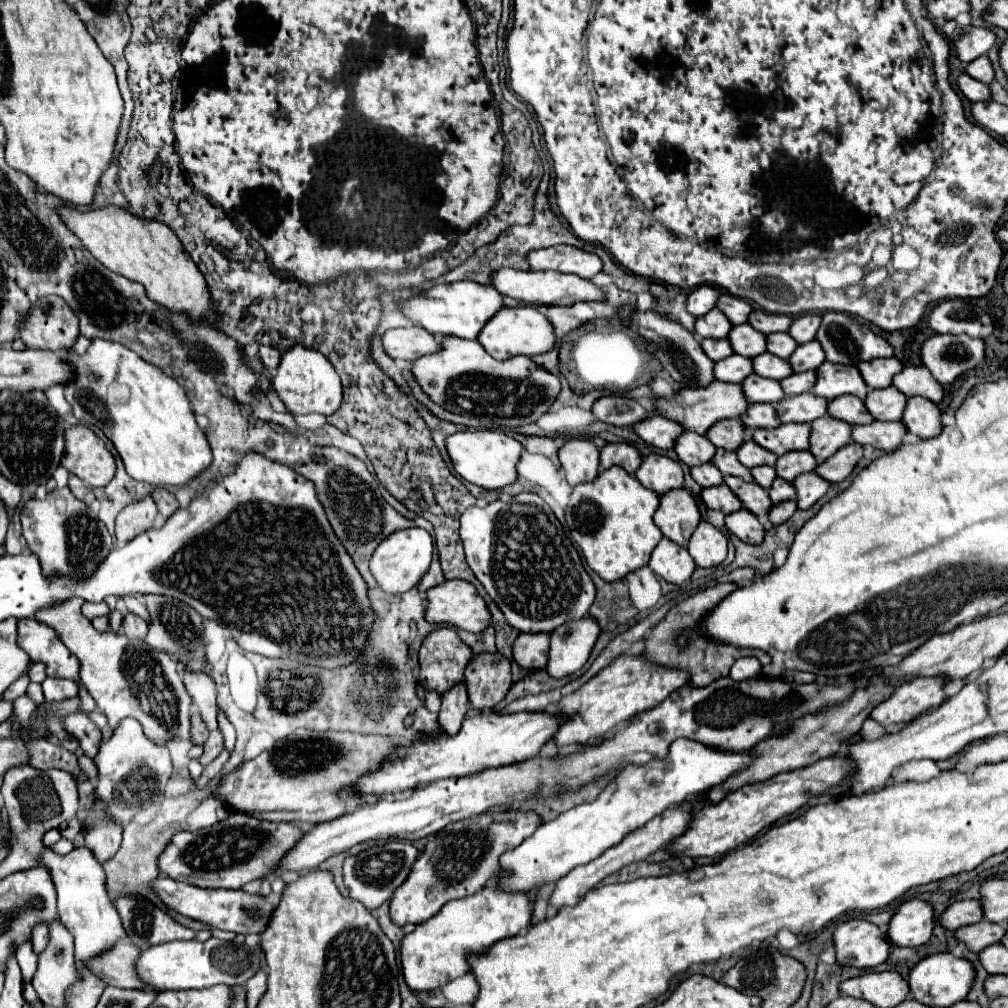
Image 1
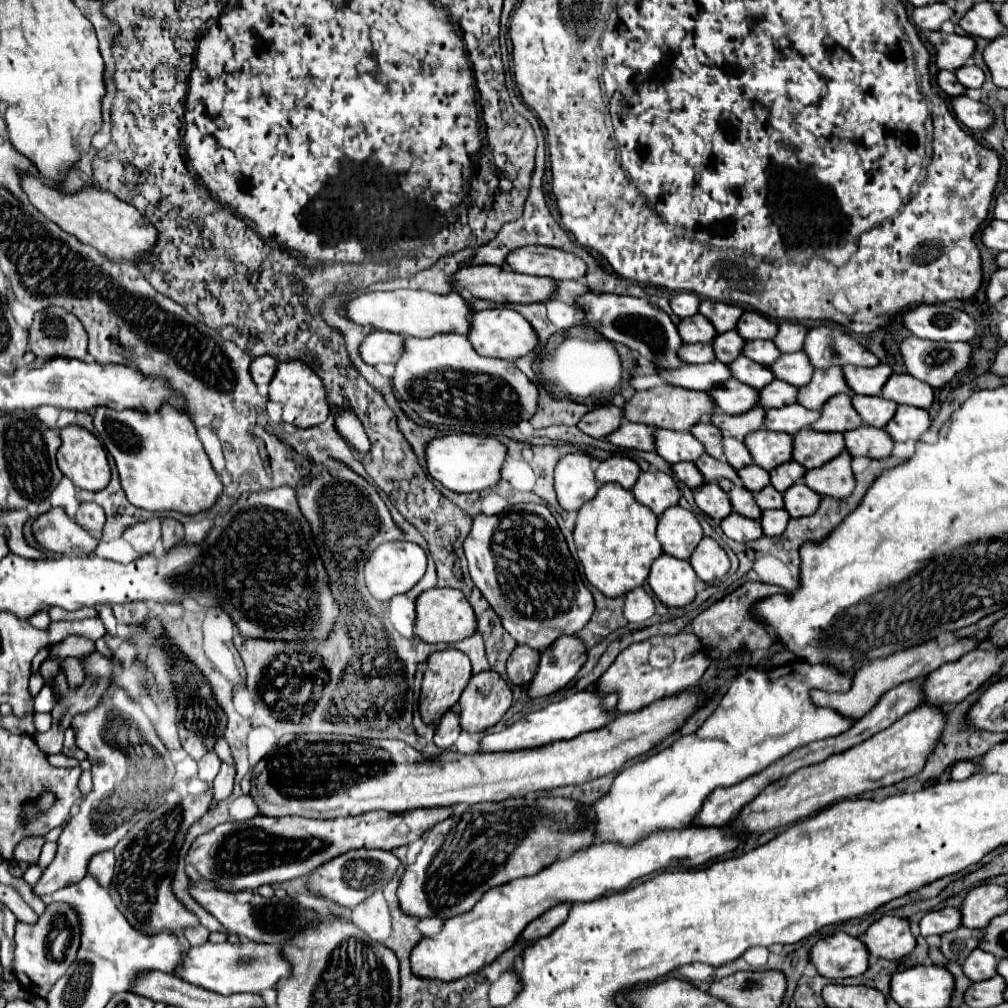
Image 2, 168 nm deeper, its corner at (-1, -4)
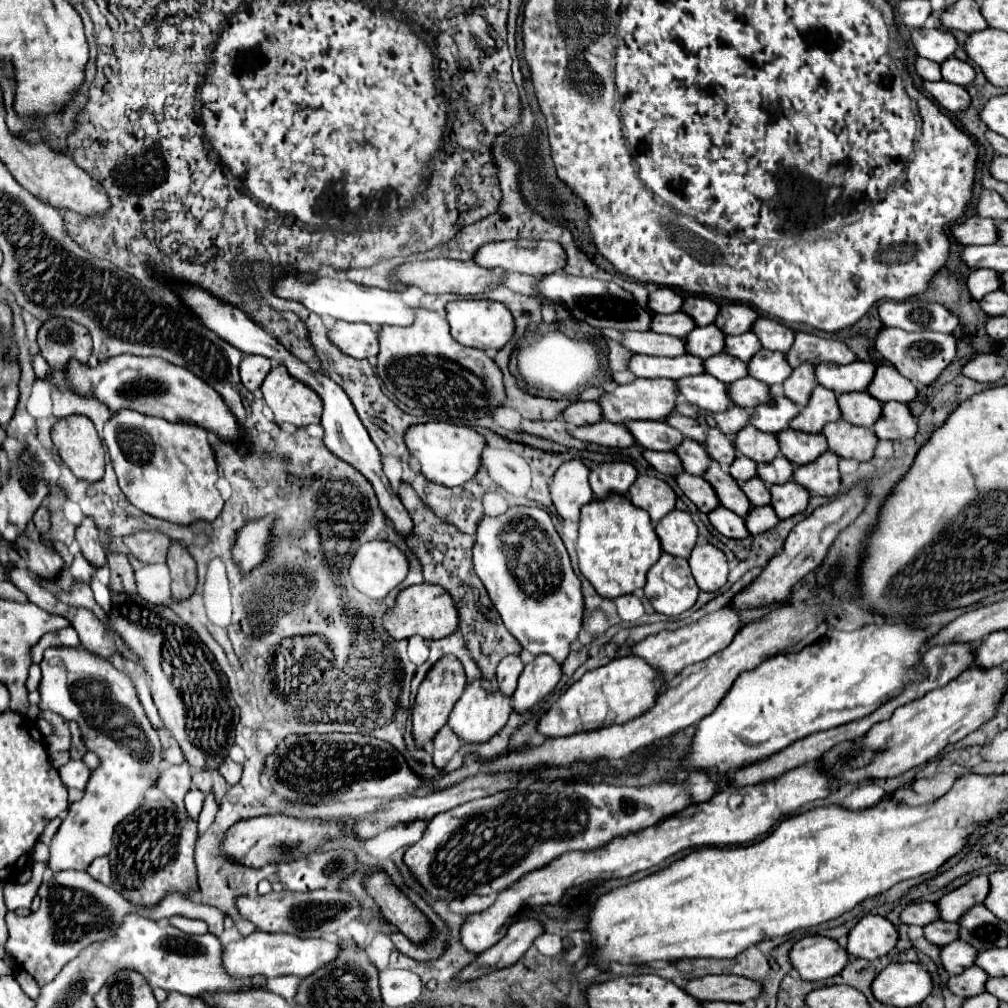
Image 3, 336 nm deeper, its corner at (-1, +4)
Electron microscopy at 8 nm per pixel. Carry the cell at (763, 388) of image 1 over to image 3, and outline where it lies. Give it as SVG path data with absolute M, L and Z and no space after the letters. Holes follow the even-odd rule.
M708 374L688 376L676 380L678 394L692 406L698 406L706 412L724 412L730 404L728 398L724 398L726 384L720 384L720 380L712 380Z

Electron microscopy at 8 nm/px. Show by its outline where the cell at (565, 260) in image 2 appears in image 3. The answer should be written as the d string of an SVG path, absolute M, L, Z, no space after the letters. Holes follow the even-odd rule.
M504 240L504 242L490 242L478 248L472 258L482 268L502 268L506 272L520 272L528 276L546 276L552 272L562 272L566 266L566 252L556 242L544 240Z

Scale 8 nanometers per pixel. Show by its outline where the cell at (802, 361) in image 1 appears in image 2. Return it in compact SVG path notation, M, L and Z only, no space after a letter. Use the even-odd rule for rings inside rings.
M792 352L792 354L782 354L776 364L770 366L774 376L800 388L802 384L808 384L812 380L814 366L810 364L810 358L806 352Z

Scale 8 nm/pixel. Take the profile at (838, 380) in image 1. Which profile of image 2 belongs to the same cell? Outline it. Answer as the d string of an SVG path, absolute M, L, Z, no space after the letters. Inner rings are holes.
M840 366L816 370L812 380L806 386L802 386L798 392L800 392L798 402L808 410L820 410L822 404L826 404L836 394L854 396L852 388L848 388L848 382L844 380L844 372Z

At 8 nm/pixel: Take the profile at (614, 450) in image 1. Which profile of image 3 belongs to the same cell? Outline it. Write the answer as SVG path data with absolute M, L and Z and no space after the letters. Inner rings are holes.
M604 462L590 474L590 488L594 498L602 500L610 494L628 494L628 488L636 480L636 470L628 462Z

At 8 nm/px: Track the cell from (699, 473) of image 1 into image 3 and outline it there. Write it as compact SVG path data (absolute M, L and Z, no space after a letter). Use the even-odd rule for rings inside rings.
M644 450L642 456L660 474L676 476L676 474L680 474L684 470L682 468L682 462L678 460L678 456L674 452L652 452L652 450Z

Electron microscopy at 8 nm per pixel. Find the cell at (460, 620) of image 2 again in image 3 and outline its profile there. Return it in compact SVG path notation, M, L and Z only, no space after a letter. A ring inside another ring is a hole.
M418 584L402 590L396 596L394 606L382 614L382 626L394 640L404 640L410 636L422 636L424 640L438 640L450 636L450 632L456 632L458 612L456 604L452 604L444 588L432 584Z

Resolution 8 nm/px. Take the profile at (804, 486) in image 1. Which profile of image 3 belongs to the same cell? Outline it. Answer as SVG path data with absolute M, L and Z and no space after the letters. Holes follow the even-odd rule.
M790 480L786 484L772 486L768 490L770 490L770 496L772 496L770 506L774 508L774 512L780 520L786 520L794 514L804 512L806 504L808 504L808 492L800 484L796 484L794 480Z

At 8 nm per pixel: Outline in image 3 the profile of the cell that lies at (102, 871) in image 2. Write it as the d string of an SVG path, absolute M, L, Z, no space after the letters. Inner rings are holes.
M100 856L100 858L96 858L90 866L88 866L88 870L86 870L94 880L98 880L98 882L102 882L102 884L110 884L110 864L108 864L108 858L106 856Z

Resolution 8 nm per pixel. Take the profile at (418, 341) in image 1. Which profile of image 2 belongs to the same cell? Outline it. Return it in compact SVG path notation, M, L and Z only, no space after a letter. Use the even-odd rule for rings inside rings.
M374 330L370 336L360 346L360 354L364 362L376 366L380 362L386 364L396 364L400 356L404 354L404 336L394 334L394 332L384 332L384 330Z

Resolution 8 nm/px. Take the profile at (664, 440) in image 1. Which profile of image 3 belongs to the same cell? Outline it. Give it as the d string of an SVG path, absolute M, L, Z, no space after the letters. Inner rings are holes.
M600 420L592 426L580 426L580 428L568 428L568 434L580 442L600 444L606 448L628 448L634 444L632 436L624 432L624 426L620 424L608 424L606 420Z

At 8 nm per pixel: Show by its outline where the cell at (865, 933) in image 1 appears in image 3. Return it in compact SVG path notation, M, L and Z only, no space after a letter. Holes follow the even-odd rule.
M804 936L788 952L792 968L806 982L826 980L842 972L848 964L848 954L844 948L824 936Z

